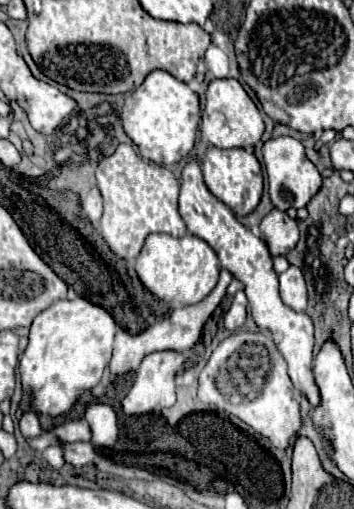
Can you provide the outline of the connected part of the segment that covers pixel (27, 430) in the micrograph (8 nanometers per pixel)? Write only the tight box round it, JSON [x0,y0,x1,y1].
[18,410,44,438]

